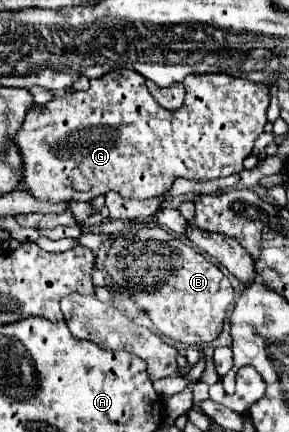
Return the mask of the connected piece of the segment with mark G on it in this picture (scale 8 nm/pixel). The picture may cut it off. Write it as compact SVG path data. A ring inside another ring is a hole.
M116 69L112 73L106 73L100 79L92 79L88 91L74 91L74 93L68 93L64 97L54 97L44 107L36 105L36 107L32 107L28 111L26 121L22 123L22 127L16 133L16 147L20 149L20 155L22 155L22 161L24 161L24 173L22 173L24 189L32 197L36 197L38 201L44 201L44 203L92 201L100 193L106 195L108 191L118 191L126 199L150 199L150 197L158 197L158 195L166 193L172 187L176 177L206 181L206 179L218 179L218 177L228 177L228 175L240 173L242 171L242 161L252 153L254 141L264 131L268 103L270 103L270 89L264 83L252 83L252 81L236 79L236 77L230 77L230 75L224 75L224 73L208 73L208 75L186 77L186 99L184 99L184 105L180 109L176 109L176 111L166 111L164 107L160 107L154 101L154 97L150 95L150 91L146 87L146 79L140 73L130 71L130 69Z

